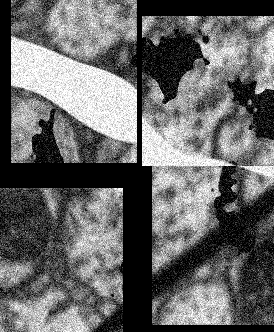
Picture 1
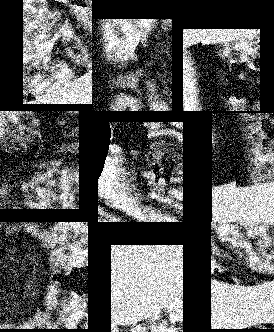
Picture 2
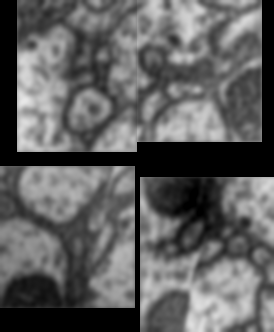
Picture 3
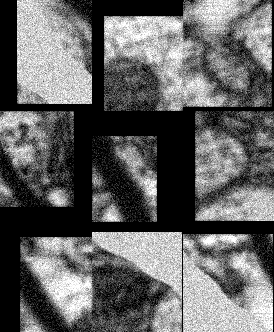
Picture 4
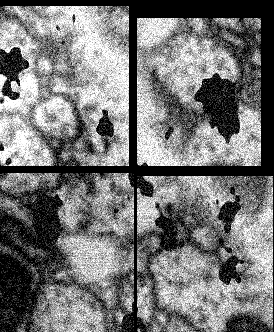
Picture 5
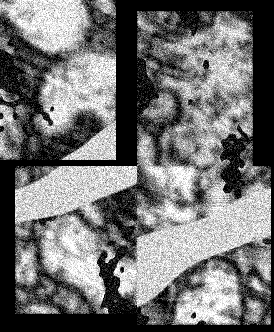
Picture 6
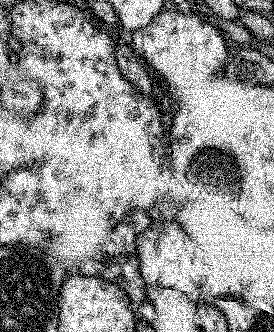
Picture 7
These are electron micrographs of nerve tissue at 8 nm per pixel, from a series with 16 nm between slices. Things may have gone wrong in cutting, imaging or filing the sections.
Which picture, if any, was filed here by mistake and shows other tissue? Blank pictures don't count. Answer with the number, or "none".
2

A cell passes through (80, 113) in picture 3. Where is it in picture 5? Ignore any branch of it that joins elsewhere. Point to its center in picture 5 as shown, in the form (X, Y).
(55, 116)

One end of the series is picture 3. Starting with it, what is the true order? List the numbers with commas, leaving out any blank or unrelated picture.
3, 5, 4, 6, 1, 7

